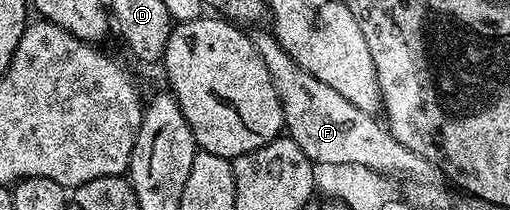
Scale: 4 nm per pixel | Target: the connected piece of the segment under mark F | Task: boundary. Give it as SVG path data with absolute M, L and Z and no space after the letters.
M254 31L252 37L255 50L259 50L281 99L285 115L284 131L309 160L313 163L355 162L390 178L409 176L405 178L415 184L442 183L443 177L435 162L423 158L423 154L415 154L415 150L407 150L407 146L395 139L377 116L359 110L359 106L351 106L343 94L331 90L327 82L319 82L315 74L303 70L303 66L299 66L295 58L283 50L272 31Z

